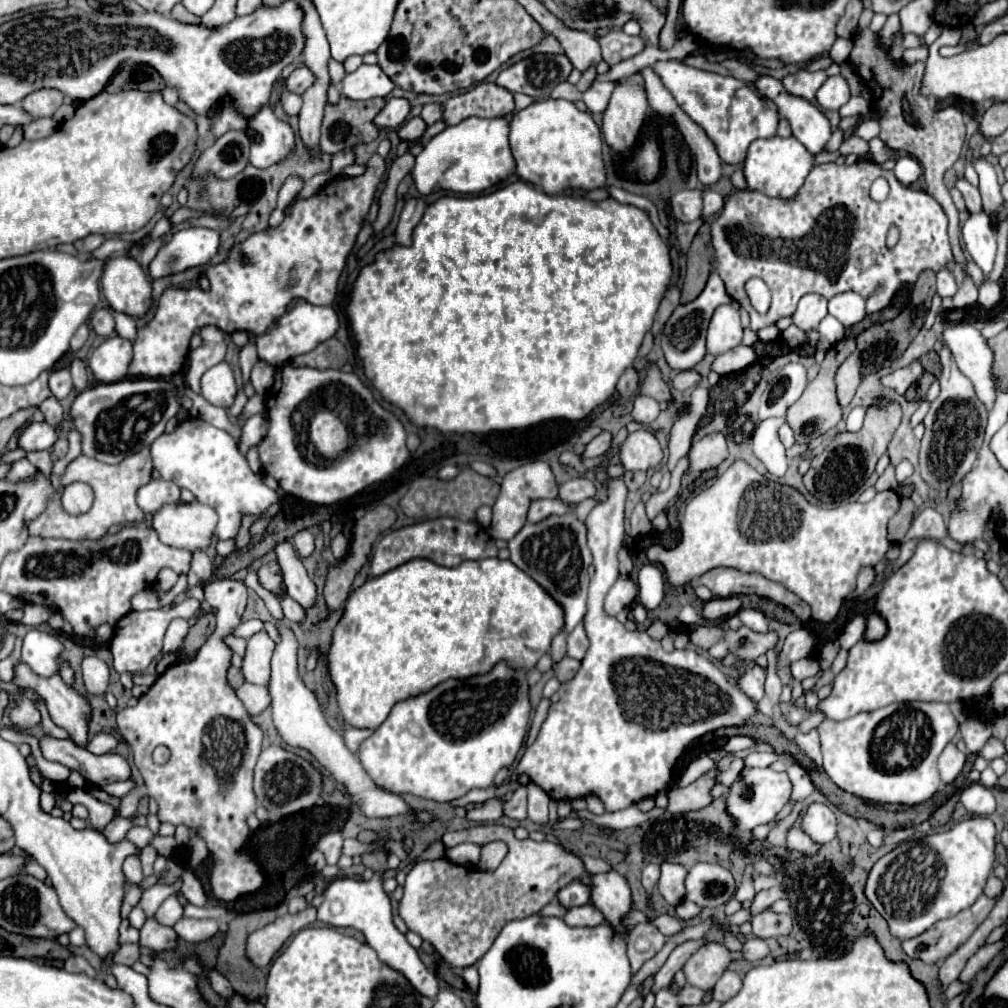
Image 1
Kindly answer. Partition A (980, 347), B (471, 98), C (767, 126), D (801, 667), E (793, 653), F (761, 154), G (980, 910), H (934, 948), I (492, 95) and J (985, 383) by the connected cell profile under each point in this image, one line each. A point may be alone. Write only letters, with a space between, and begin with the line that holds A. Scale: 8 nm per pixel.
A J
B I
C
D
E
F
G H

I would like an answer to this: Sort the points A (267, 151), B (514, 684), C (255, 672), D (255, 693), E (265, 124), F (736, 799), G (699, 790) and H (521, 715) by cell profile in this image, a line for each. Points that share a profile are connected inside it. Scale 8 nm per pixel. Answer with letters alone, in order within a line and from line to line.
A E
B H
C
D
F
G

